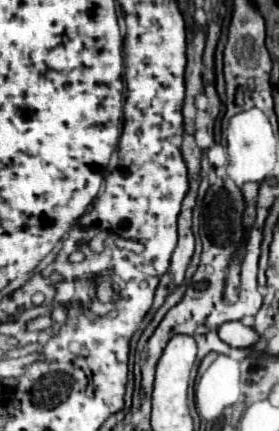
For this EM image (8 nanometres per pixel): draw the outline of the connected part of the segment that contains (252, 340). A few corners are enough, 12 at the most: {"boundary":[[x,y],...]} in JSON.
{"boundary":[[226,322],[220,340],[232,348],[252,348],[260,336],[252,326]]}

